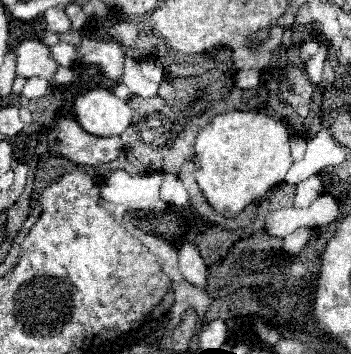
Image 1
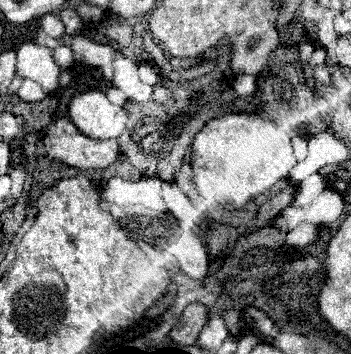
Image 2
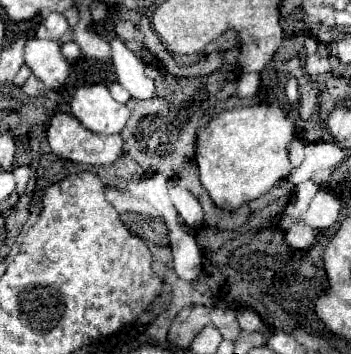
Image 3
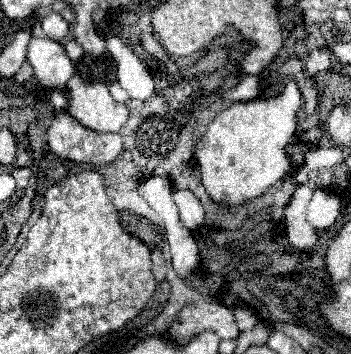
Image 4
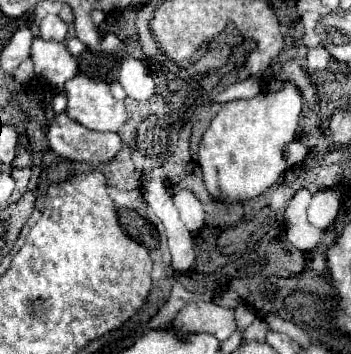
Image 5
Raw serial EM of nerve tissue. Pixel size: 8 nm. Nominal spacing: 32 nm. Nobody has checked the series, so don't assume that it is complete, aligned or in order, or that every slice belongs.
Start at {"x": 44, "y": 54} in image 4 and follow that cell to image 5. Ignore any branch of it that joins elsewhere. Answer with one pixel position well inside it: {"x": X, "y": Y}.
{"x": 54, "y": 63}

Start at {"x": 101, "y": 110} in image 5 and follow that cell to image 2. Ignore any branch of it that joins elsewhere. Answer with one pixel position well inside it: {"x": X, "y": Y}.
{"x": 92, "y": 112}

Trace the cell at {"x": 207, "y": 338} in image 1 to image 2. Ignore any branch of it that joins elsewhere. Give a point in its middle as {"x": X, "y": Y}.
{"x": 211, "y": 338}

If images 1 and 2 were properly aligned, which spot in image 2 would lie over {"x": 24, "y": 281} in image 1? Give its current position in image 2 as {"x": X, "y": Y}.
{"x": 20, "y": 285}

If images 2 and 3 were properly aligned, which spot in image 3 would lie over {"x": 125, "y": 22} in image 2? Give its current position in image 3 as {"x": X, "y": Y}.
{"x": 129, "y": 18}

